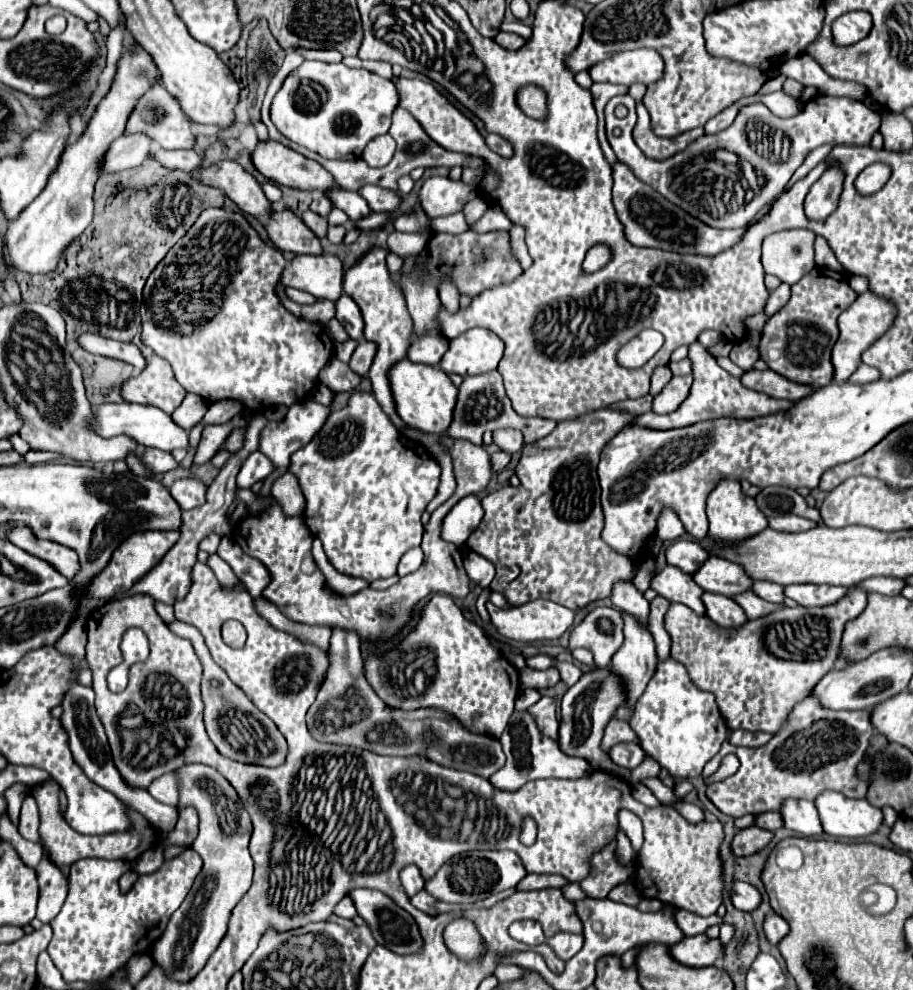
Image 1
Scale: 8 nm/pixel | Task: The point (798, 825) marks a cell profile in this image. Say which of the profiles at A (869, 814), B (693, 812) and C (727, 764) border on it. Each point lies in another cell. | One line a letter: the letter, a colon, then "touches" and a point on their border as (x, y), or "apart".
A: touches (820, 819)
B: apart
C: apart

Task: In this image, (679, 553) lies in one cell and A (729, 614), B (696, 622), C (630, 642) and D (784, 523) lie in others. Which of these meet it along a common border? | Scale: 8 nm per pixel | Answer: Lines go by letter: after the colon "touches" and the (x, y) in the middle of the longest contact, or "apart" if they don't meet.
A: apart
B: apart
C: apart
D: apart

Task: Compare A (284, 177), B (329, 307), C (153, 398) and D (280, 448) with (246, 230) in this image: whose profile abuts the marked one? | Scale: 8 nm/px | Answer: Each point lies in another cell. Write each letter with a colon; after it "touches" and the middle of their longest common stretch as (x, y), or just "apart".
A: apart
B: touches (293, 313)
C: touches (172, 370)
D: touches (299, 400)

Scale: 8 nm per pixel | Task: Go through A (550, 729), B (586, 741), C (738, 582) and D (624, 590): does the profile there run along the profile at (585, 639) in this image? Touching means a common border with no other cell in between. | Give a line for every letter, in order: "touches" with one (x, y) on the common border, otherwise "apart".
A: apart
B: touches (601, 667)
C: apart
D: touches (617, 609)

